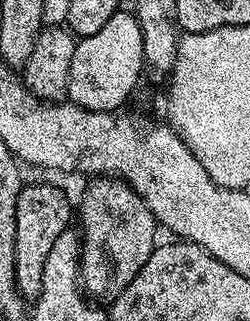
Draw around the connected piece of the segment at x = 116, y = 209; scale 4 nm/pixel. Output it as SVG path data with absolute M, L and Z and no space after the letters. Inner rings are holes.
M95 176L88 182L83 199L77 202L77 226L81 231L79 281L88 299L110 304L129 288L133 276L145 268L145 260L155 251L157 223L145 200L123 179Z

